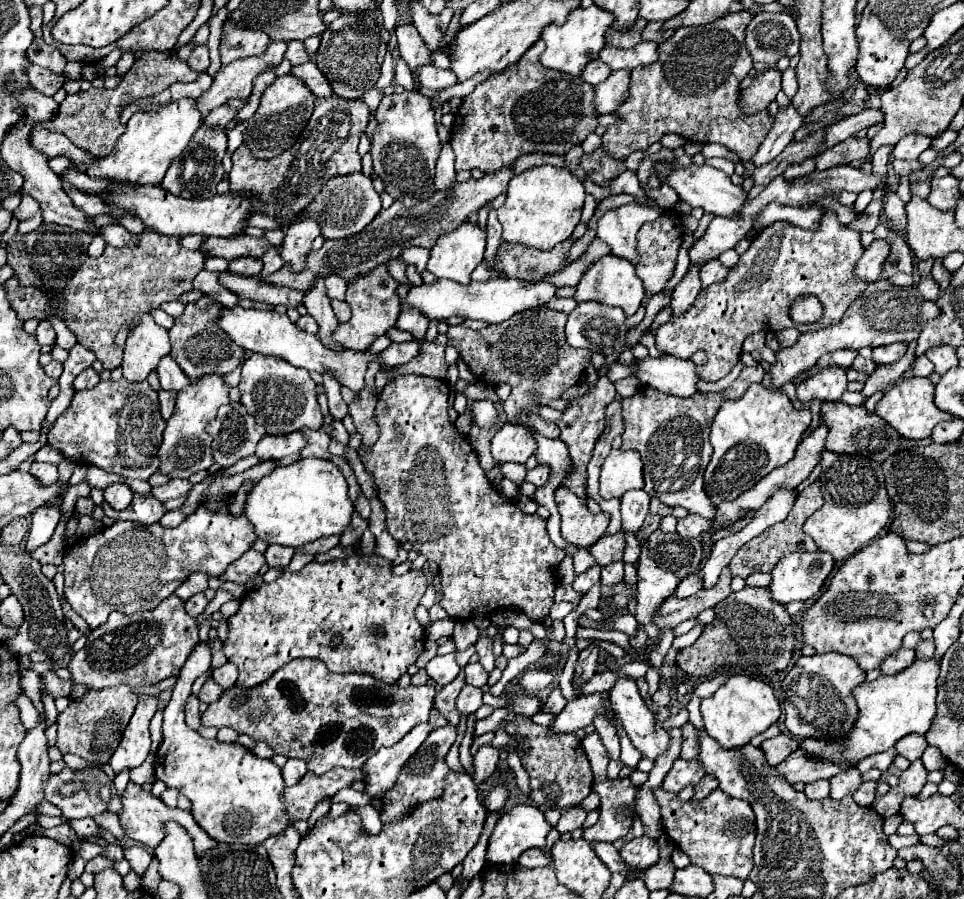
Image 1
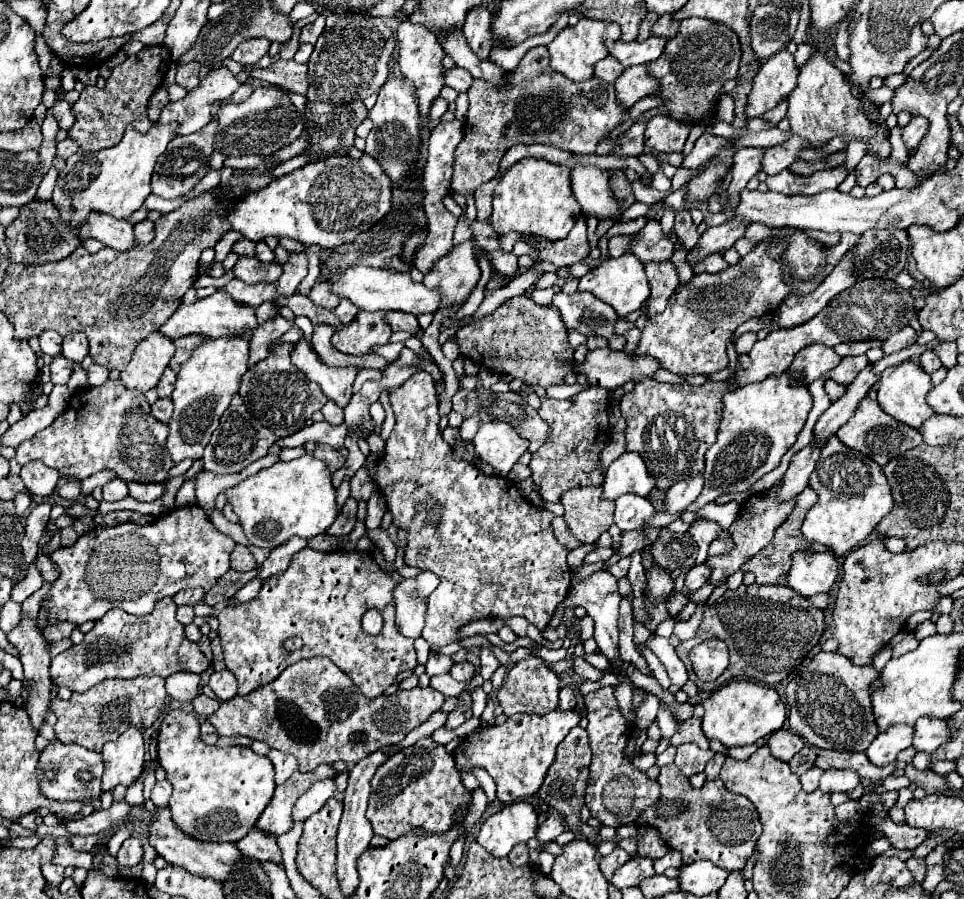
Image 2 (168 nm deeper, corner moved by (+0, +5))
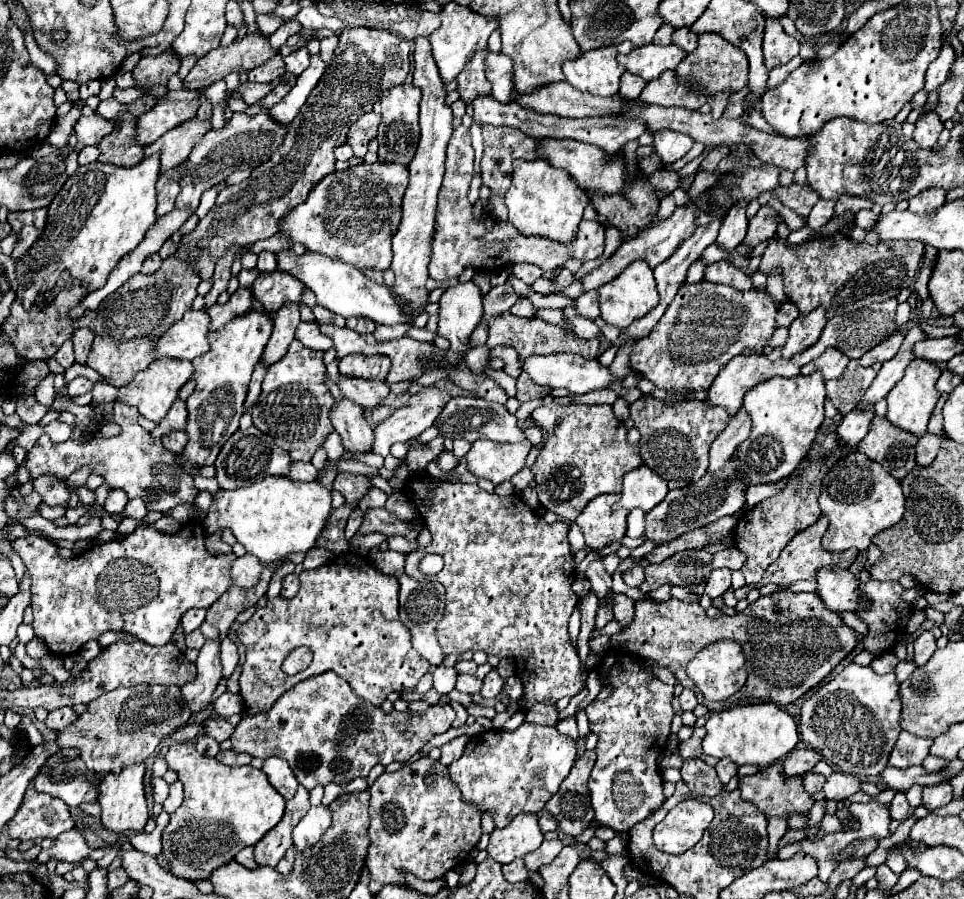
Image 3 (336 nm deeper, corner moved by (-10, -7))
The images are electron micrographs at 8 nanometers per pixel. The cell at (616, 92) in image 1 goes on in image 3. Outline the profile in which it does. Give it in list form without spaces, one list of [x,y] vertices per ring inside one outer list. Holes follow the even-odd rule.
[[[664,71],[658,79],[648,81],[638,99],[662,107],[684,107],[684,109],[698,109],[708,101],[706,95],[696,93],[694,89],[688,91],[688,87],[674,77],[674,71]]]

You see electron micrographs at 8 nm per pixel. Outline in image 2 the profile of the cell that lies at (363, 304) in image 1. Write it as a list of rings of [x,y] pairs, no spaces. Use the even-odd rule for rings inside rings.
[[[360,311],[350,325],[332,335],[332,345],[348,355],[368,355],[372,347],[386,345],[390,335],[392,331],[388,331],[388,325],[384,323],[384,313]]]

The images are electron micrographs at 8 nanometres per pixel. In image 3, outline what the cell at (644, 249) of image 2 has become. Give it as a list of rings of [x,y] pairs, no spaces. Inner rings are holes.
[[[718,261],[718,263],[708,265],[706,271],[704,271],[704,281],[722,283],[722,285],[732,285],[732,287],[742,289],[742,291],[752,289],[750,277],[748,277],[744,271],[740,271],[738,267],[730,265],[728,261]]]

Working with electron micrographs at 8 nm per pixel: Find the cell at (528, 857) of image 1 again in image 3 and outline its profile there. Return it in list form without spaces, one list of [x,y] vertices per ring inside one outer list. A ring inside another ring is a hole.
[[[514,859],[510,865],[502,865],[502,873],[504,873],[506,881],[510,881],[510,883],[528,881],[528,875],[530,875],[530,871],[524,865],[524,859]]]

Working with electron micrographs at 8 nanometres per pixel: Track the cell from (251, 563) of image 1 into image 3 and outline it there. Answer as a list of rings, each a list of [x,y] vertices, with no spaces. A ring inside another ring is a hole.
[[[244,555],[244,557],[238,557],[234,563],[232,563],[232,581],[238,585],[238,587],[244,587],[244,589],[252,589],[256,587],[256,583],[260,581],[260,563],[258,559],[254,559],[254,555]]]

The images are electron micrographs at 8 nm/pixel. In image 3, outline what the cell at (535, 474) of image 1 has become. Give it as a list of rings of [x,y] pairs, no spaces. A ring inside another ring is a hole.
[[[546,403],[538,409],[534,409],[532,417],[544,427],[548,439],[544,449],[540,451],[536,463],[532,465],[532,473],[536,477],[536,491],[540,503],[558,513],[560,517],[574,521],[588,501],[602,493],[620,493],[622,491],[622,477],[626,471],[632,471],[642,465],[640,459],[640,447],[630,445],[626,441],[626,427],[622,421],[616,419],[612,405],[558,405],[558,403]]]

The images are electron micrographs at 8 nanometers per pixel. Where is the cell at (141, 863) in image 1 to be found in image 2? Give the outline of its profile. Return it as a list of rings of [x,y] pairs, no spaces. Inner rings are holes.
[[[128,837],[122,843],[122,847],[120,847],[118,855],[116,855],[116,863],[120,867],[134,867],[140,861],[142,861],[142,845],[140,845],[140,839],[138,837]]]

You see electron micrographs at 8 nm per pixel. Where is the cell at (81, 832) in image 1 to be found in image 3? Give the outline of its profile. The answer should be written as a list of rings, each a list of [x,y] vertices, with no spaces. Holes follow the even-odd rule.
[[[30,781],[22,807],[8,823],[8,835],[12,839],[28,841],[28,839],[58,837],[60,833],[70,831],[72,827],[74,819],[66,803],[62,803],[62,799],[54,799],[52,795],[36,793],[34,781]]]

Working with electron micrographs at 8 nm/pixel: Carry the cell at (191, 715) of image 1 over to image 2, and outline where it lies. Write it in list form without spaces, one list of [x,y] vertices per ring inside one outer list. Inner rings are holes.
[[[188,671],[175,673],[166,678],[165,688],[172,699],[192,701],[200,693],[200,675]]]

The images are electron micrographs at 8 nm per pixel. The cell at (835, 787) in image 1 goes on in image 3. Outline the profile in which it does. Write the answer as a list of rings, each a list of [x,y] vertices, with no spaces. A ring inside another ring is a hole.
[[[834,771],[826,783],[824,783],[824,795],[826,799],[834,799],[834,801],[844,801],[850,795],[860,791],[860,781],[854,775],[846,775],[842,771]]]

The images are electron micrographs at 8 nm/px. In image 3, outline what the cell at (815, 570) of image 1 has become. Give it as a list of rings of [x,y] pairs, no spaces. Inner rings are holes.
[[[822,567],[816,575],[816,595],[832,611],[856,611],[860,603],[858,579],[840,567]]]

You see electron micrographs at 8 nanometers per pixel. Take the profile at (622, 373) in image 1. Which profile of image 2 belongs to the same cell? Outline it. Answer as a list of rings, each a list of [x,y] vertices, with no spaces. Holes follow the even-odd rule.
[[[575,383],[574,385],[554,385],[546,388],[546,393],[550,398],[563,400],[571,397],[572,391],[575,391],[573,393],[574,395],[580,391],[584,391],[586,388],[586,386],[582,386],[578,383]]]

